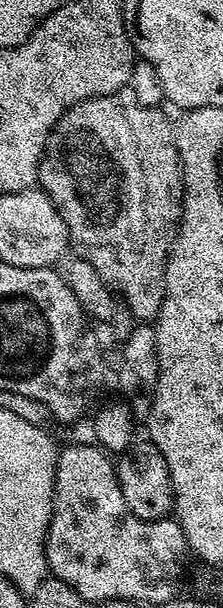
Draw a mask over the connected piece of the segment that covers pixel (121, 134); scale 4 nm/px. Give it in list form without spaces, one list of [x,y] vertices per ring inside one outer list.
[[[129,87],[118,89],[116,93],[109,95],[90,97],[87,101],[77,103],[71,109],[65,110],[61,115],[61,119],[53,127],[45,143],[45,152],[39,164],[38,184],[53,203],[53,207],[57,207],[61,219],[65,219],[70,252],[78,260],[93,263],[93,267],[97,267],[97,275],[101,275],[104,283],[113,287],[114,292],[121,298],[122,304],[127,305],[129,311],[133,311],[135,320],[139,323],[154,322],[161,311],[161,303],[165,299],[167,258],[171,256],[171,246],[175,243],[175,237],[179,233],[179,223],[183,219],[183,170],[179,163],[179,152],[175,146],[175,130],[172,122],[167,122],[163,111],[159,107],[150,109],[137,103],[137,95],[133,95]]]

